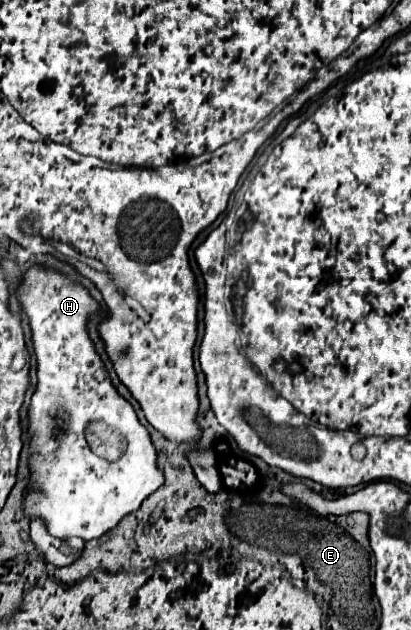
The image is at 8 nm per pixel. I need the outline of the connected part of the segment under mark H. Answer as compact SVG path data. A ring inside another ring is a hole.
M32 265L18 283L16 295L30 321L38 359L38 383L28 407L30 479L24 493L24 515L28 521L40 519L58 539L100 539L164 485L156 447L134 407L112 385L88 335L90 317L102 309L90 291L62 271ZM100 419L118 425L128 439L126 453L114 463L92 453L84 437L86 425Z

